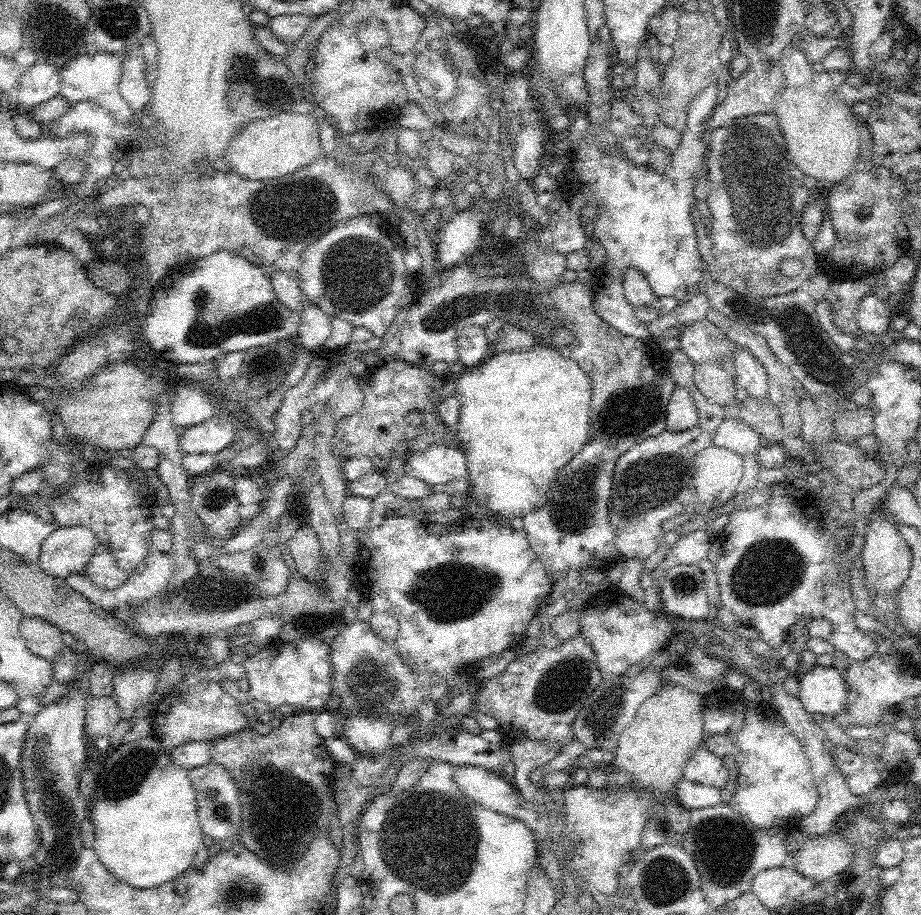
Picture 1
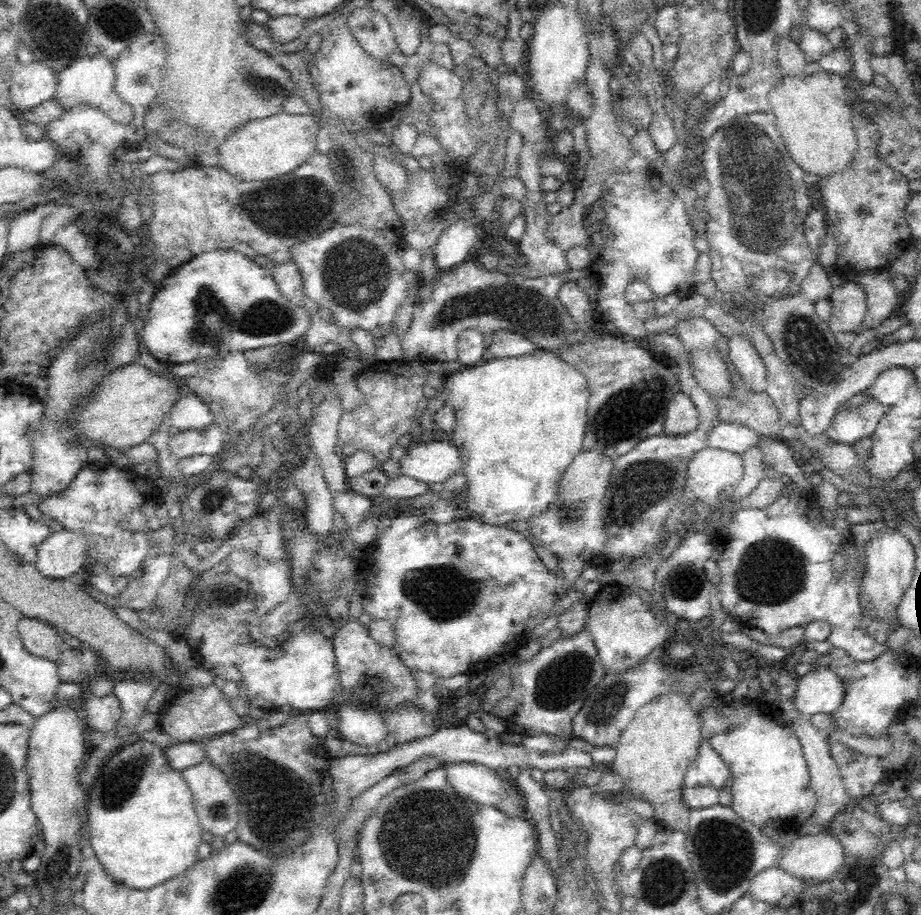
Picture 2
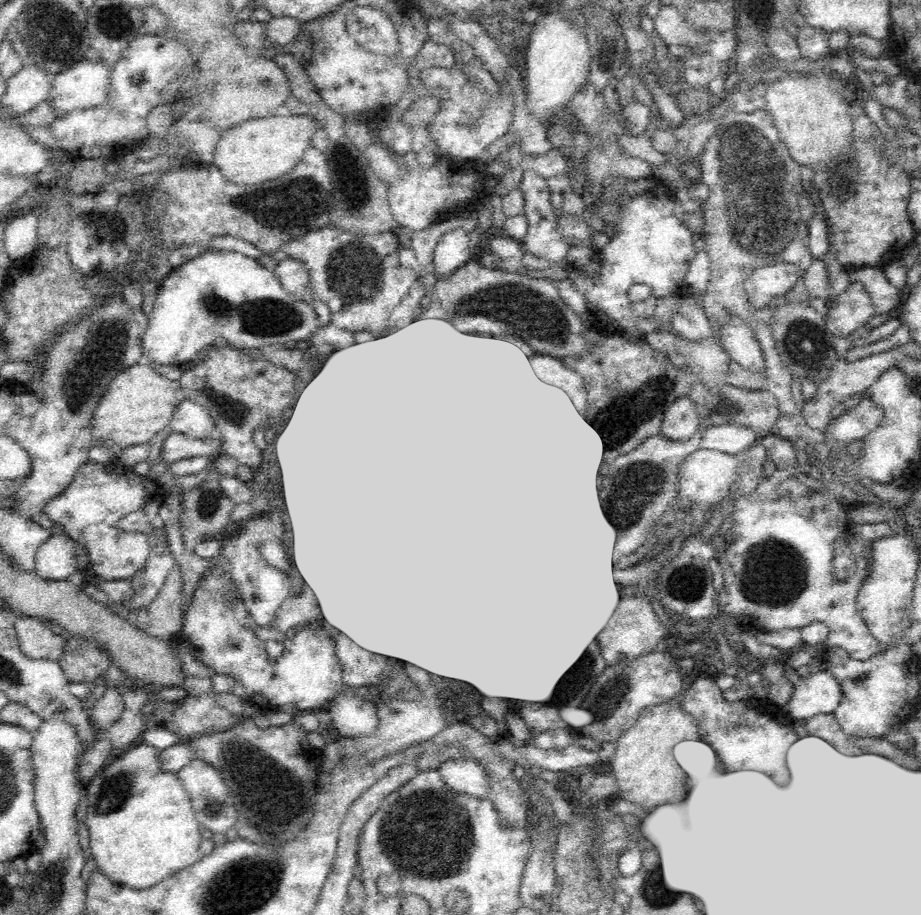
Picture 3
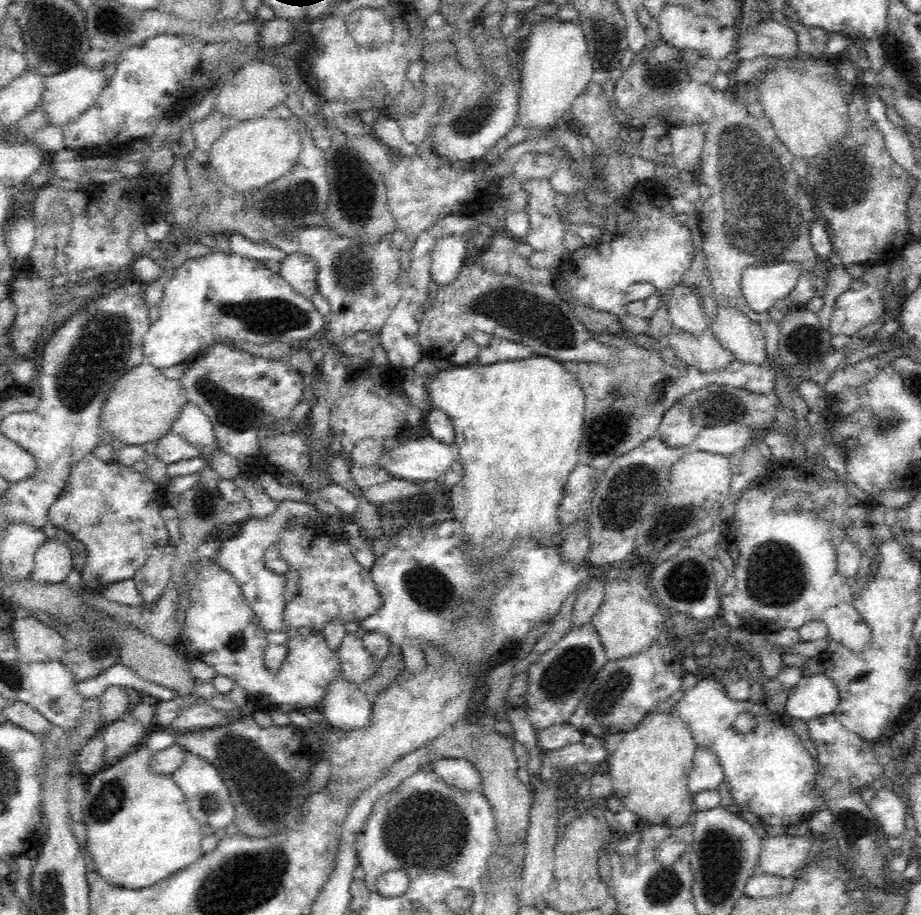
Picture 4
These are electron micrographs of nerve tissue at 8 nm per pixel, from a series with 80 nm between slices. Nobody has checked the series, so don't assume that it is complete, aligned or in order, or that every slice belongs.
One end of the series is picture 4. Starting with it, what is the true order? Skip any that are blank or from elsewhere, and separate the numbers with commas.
4, 3, 2, 1

